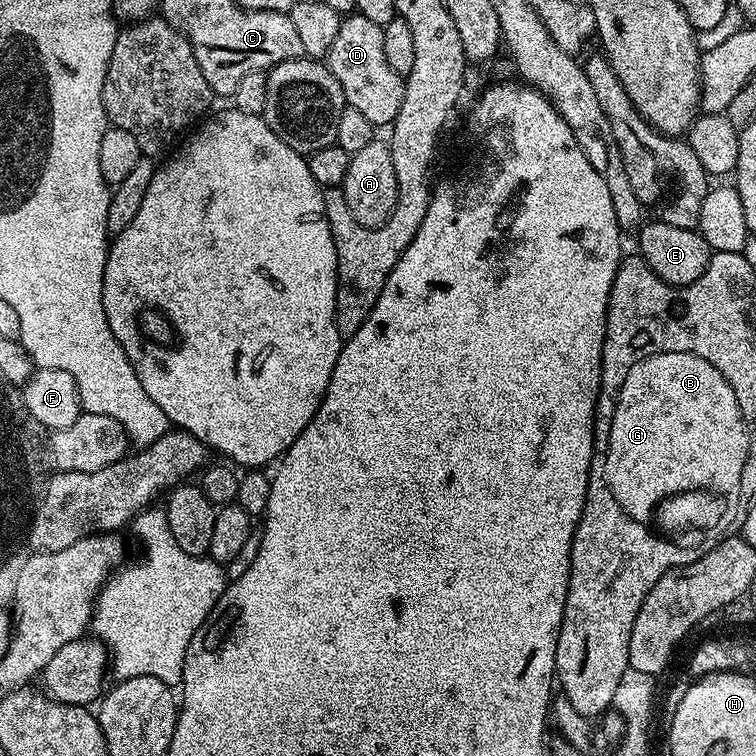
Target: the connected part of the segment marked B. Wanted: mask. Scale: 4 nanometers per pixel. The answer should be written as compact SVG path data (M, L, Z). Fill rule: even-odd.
M659 352L653 356L647 356L642 362L638 362L634 366L630 366L630 370L624 376L624 381L620 387L620 393L616 402L634 402L634 408L644 410L648 406L648 410L652 408L652 402L658 402L656 416L658 424L660 424L660 416L666 418L662 422L670 424L666 430L674 430L674 432L684 432L686 434L686 442L682 444L684 448L680 450L672 450L666 454L660 454L658 458L652 458L650 464L636 464L626 468L626 454L622 454L620 460L603 460L604 462L604 481L608 484L610 494L614 494L614 498L618 502L618 506L622 506L622 510L626 510L626 514L630 514L630 518L651 521L657 511L658 505L673 496L680 489L685 480L688 479L688 490L710 492L713 494L725 494L731 490L739 489L740 475L742 474L742 466L746 466L746 454L748 453L748 431L744 425L744 415L738 406L738 398L734 398L734 390L730 390L730 382L726 382L726 378L722 378L722 374L718 374L718 370L714 370L714 366L710 366L710 362L706 362L706 358L698 358L689 352ZM678 420L678 428L672 428L672 422Z

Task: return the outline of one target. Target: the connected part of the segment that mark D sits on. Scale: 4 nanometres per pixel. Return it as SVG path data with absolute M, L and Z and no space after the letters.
M359 14L345 15L326 57L328 69L334 78L338 78L338 86L342 86L345 105L358 110L374 126L391 125L404 101L405 77L398 75L390 62L386 62L383 33L383 27L370 22L370 18Z

